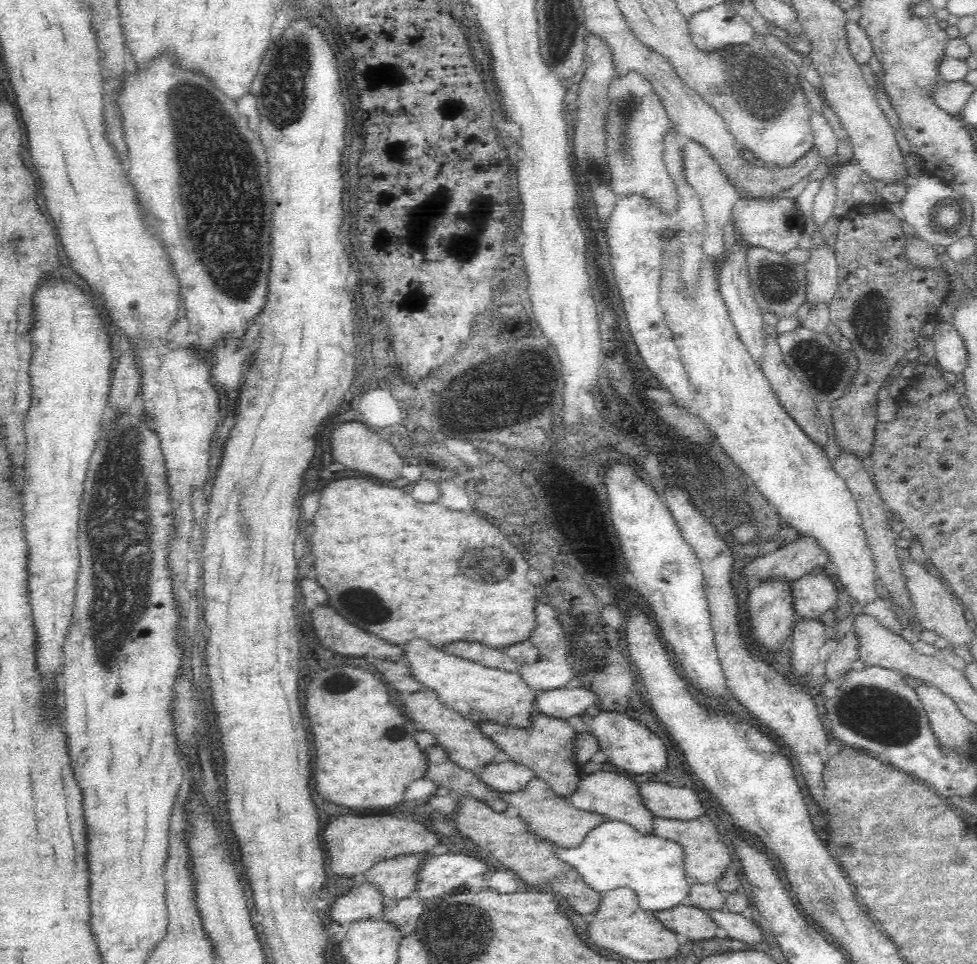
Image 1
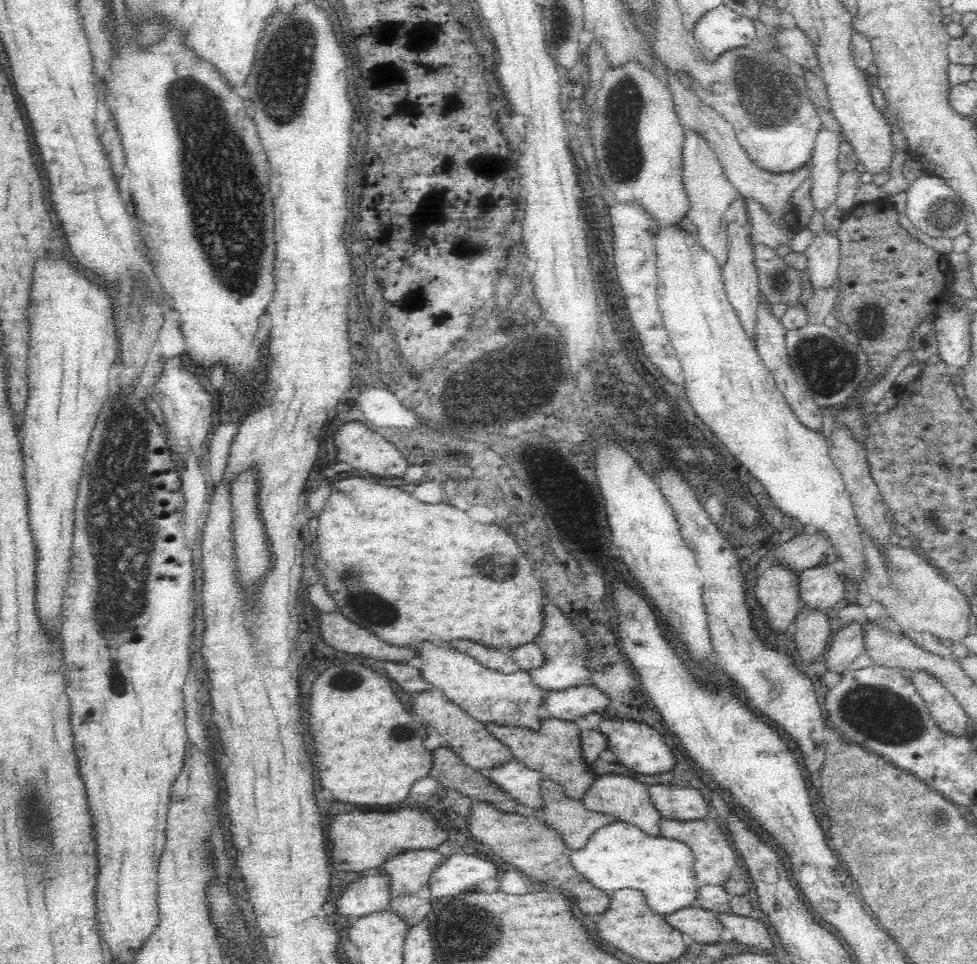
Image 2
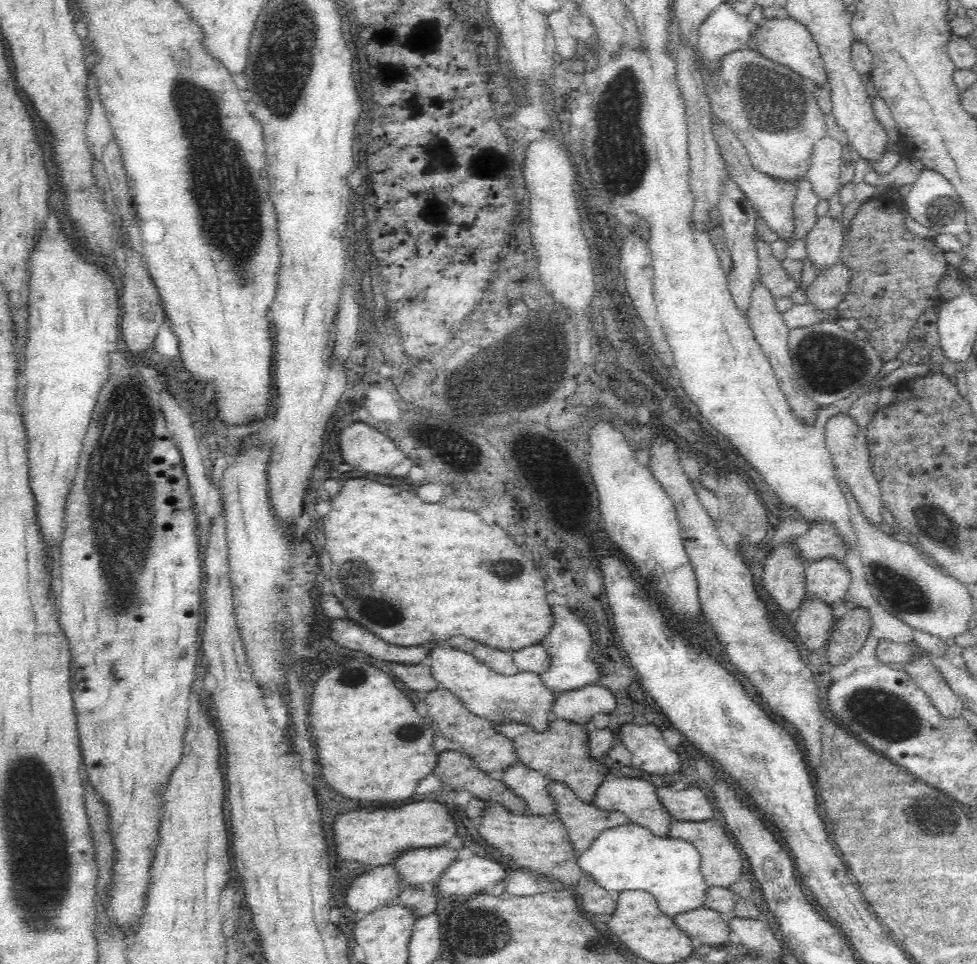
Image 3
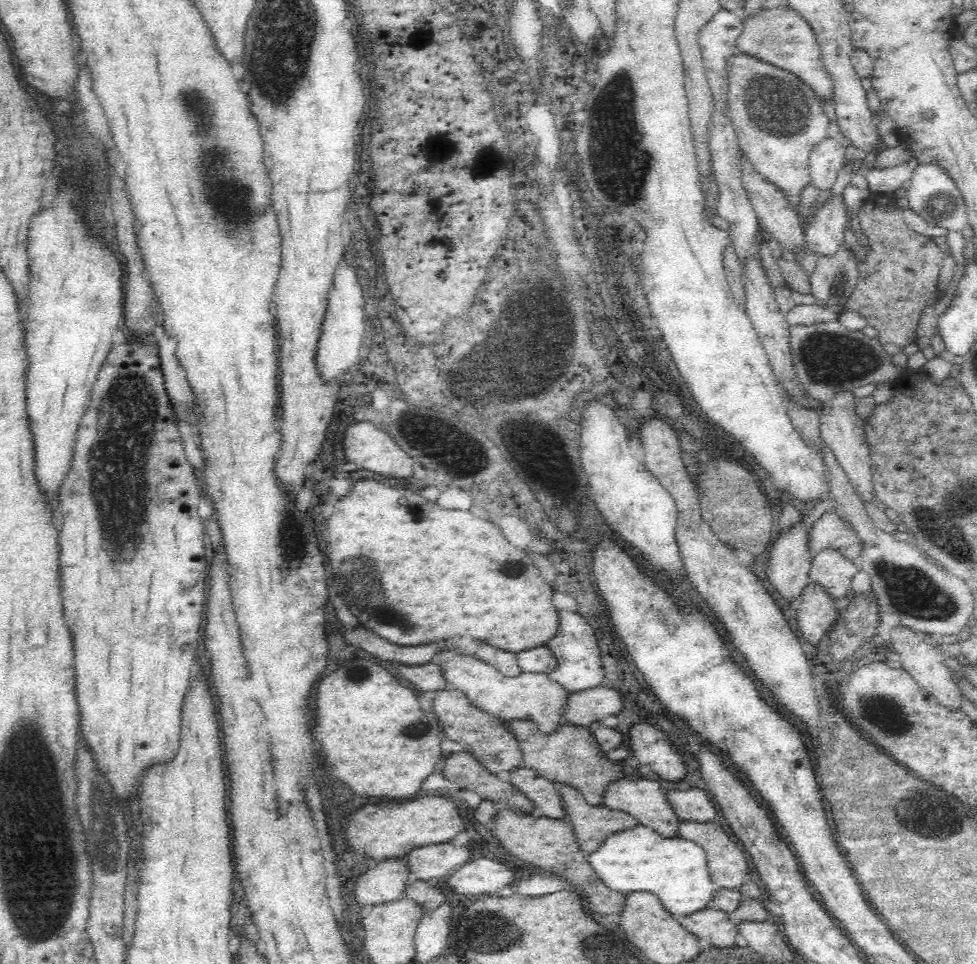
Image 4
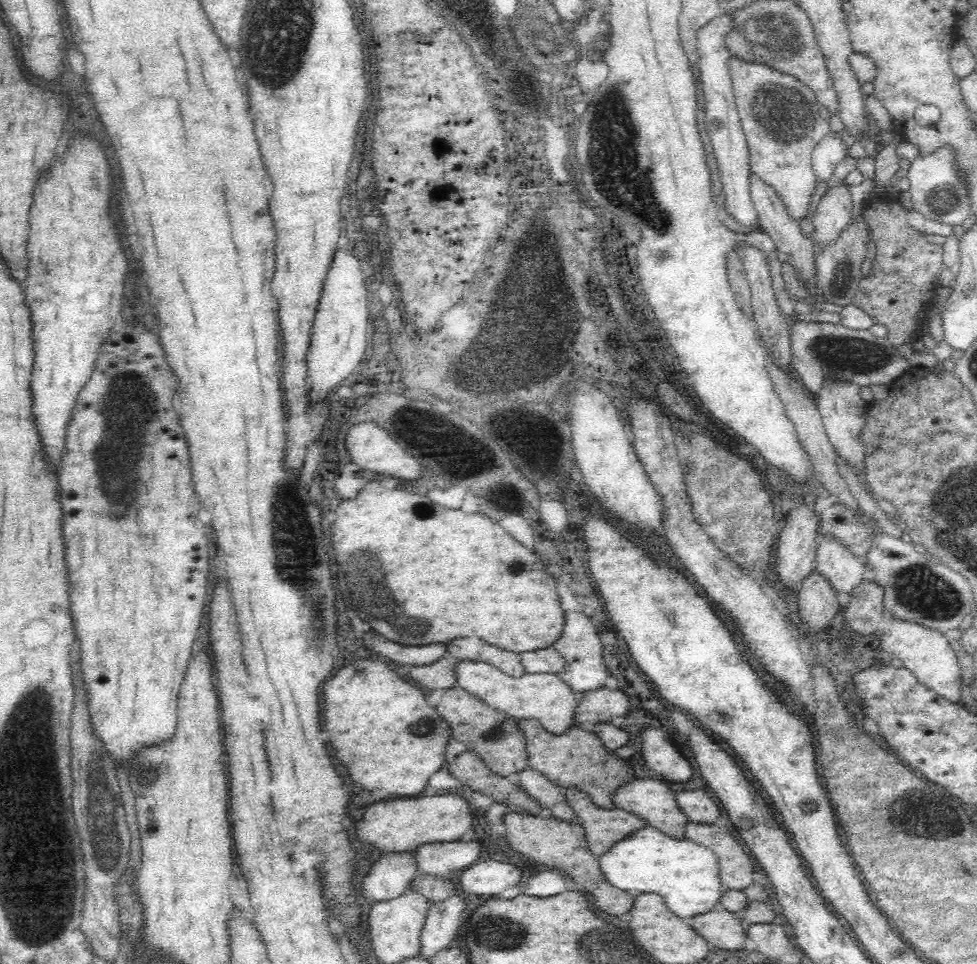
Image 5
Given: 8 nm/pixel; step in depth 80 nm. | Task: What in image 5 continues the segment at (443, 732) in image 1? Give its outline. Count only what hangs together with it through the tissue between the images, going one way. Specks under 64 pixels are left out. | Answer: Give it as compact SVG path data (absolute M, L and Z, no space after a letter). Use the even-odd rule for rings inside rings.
M458 686L446 689L437 703L436 710L450 723L453 738L465 744L468 751L478 753L480 759L492 771L508 776L512 772L518 773L529 767L526 733L520 727L520 719L508 715L502 709L492 707L480 697Z

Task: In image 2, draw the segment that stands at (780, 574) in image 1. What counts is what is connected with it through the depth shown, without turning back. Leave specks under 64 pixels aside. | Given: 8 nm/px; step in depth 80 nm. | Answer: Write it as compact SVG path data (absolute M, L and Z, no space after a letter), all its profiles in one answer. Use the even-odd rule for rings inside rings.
M807 530L785 542L768 559L769 563L777 560L801 572L820 564L832 564L839 560L839 553L828 534Z

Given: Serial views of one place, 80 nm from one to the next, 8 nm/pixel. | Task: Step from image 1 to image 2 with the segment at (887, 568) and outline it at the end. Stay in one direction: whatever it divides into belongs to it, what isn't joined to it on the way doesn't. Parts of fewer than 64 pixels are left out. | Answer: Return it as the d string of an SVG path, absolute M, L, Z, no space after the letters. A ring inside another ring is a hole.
M836 421L834 428L832 428L832 434L828 438L827 445L830 458L834 466L838 469L846 492L850 495L852 508L854 509L858 523L863 524L863 528L866 528L870 532L870 535L877 540L879 546L884 546L886 541L893 540L894 537L891 532L891 527L886 521L884 499L880 494L876 481L874 481L874 477L871 475L864 441L860 441L854 435L854 431L852 431L850 425Z

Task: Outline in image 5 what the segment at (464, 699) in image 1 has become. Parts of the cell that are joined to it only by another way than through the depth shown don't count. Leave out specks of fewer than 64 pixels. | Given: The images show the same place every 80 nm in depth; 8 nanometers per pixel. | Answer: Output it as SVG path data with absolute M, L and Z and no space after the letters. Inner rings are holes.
M459 660L456 666L458 687L480 697L492 707L502 709L510 716L517 719L538 719L548 732L558 735L569 732L577 722L576 708L584 700L584 693L574 691L565 680L556 674L538 672L537 674L526 673L525 676L512 677L490 664L471 660L462 660L462 662Z

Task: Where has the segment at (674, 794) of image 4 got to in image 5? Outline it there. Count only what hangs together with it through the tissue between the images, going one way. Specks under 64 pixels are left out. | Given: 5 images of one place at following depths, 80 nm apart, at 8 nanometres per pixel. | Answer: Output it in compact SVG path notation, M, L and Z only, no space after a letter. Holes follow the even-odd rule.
M690 790L690 792L682 792L676 794L680 809L687 814L689 822L696 824L714 824L722 816L720 806L702 790Z

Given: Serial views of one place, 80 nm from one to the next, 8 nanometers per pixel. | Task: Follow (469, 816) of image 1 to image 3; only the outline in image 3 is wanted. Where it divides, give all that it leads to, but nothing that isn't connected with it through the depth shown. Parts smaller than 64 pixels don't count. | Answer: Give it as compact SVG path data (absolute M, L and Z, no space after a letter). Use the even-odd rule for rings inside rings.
M502 805L486 807L481 812L478 834L488 840L488 844L500 848L498 852L504 852L506 856L512 856L520 866L528 866L534 872L542 876L558 879L564 885L570 886L574 894L580 896L580 906L586 908L592 914L610 914L616 910L618 894L602 888L592 875L578 865L580 852L574 848L568 829L564 822L556 818L546 818L544 816L532 815L524 816L521 812L516 814Z

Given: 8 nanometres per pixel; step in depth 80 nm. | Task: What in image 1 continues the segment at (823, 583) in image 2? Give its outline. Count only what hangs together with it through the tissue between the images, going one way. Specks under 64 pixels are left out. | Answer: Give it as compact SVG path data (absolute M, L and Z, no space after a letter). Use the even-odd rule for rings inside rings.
M815 570L793 580L796 616L819 617L828 610L835 609L840 592L840 584L836 577L824 570Z

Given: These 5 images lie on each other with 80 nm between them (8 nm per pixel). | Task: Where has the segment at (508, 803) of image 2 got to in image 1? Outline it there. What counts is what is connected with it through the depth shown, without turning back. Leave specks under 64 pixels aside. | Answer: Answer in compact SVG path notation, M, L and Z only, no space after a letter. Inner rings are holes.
M436 744L424 749L426 757L428 757L428 770L424 777L434 781L437 786L447 786L454 796L461 797L472 797L476 800L486 803L490 808L493 808L495 811L504 812L506 807L509 805L502 795L496 790L490 787L490 785L484 783L476 771L471 771L470 769L465 769L460 767L460 765L454 763L448 755L448 751L444 747Z

